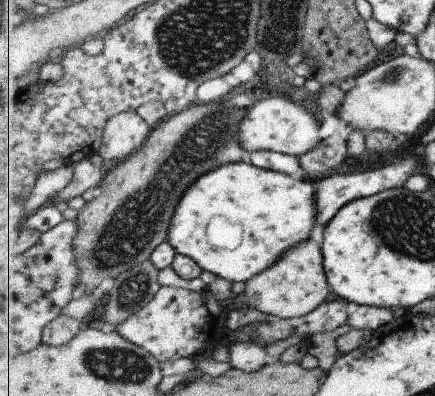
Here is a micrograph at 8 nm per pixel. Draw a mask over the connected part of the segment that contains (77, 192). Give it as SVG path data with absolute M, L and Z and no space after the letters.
M86 159L75 165L76 175L74 175L74 181L72 181L68 187L64 187L60 193L56 193L53 202L49 202L49 204L60 201L66 202L68 199L84 195L88 189L94 189L101 186L101 182L105 178L102 169L100 169L98 165L94 165L94 163L90 163L90 161Z

